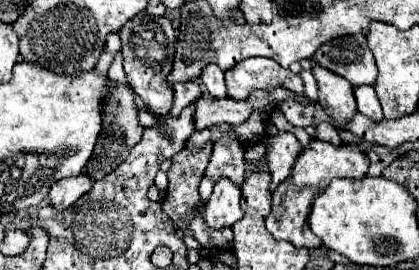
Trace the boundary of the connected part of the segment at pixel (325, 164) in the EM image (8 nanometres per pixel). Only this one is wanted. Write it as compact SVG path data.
M313 139L309 143L309 147L305 147L299 153L291 175L273 193L273 207L271 207L269 217L265 219L267 231L277 239L285 239L285 241L293 243L295 247L307 247L307 249L321 247L321 239L309 229L309 221L307 221L315 197L321 191L325 191L327 185L331 183L331 179L335 179L335 177L349 177L349 179L365 177L367 167L369 167L369 159L361 151L361 147L357 147L357 145L333 147L329 143L321 143L321 141Z

